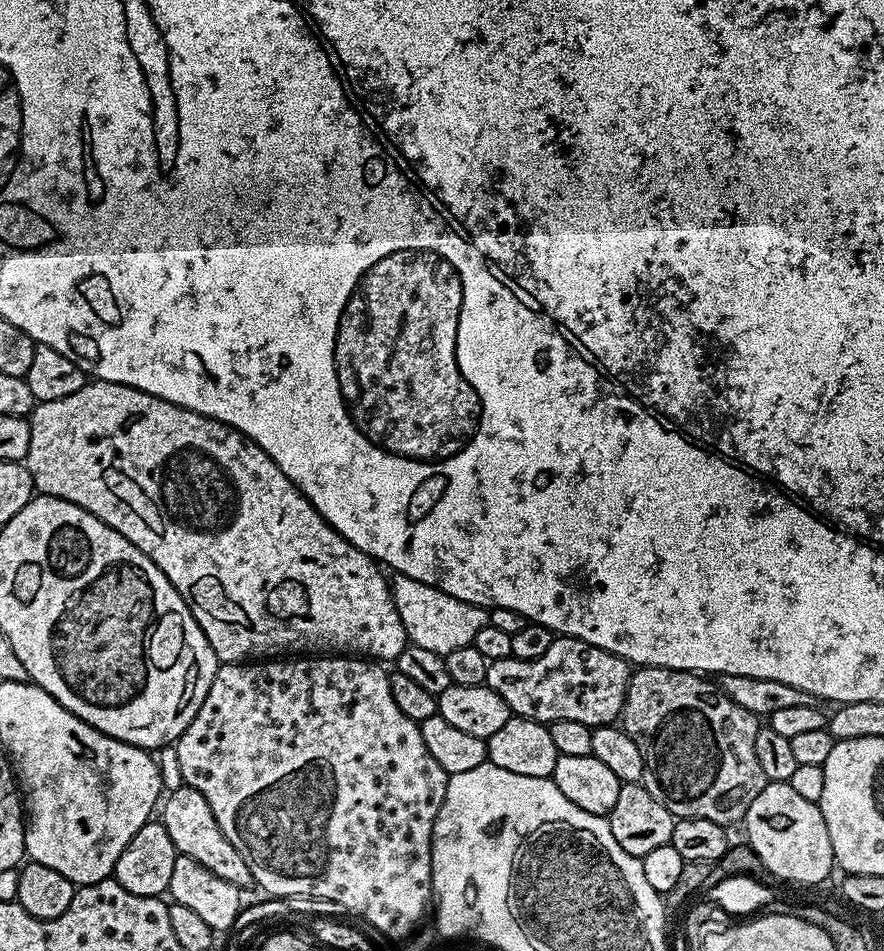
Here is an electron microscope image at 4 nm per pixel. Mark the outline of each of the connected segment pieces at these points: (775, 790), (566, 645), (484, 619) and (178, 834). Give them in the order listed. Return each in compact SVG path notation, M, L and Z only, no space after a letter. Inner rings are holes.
M767 783L764 789L750 802L750 810L744 815L742 828L748 831L746 843L758 854L758 858L764 864L765 873L777 876L780 880L793 880L796 884L820 884L828 875L834 872L834 857L832 855L832 843L830 834L826 830L826 822L820 813L820 805L814 802L806 802L806 798L800 797L792 788L791 783L783 784Z
M557 635L542 658L491 661L484 684L506 702L513 716L547 725L570 718L570 722L599 726L621 719L628 679L632 674L633 669L621 656L590 646L573 636Z
M393 575L390 580L392 601L400 615L402 626L406 630L409 641L425 650L444 657L450 650L458 650L462 646L472 644L478 634L488 625L489 609L478 604L462 602L462 598L454 598L426 582L418 582L409 576Z
M185 786L168 792L162 800L162 812L163 808L162 823L179 855L194 858L194 862L202 862L206 870L218 874L218 878L226 878L226 882L238 889L247 889L247 884L253 883L250 866L246 866L246 858L242 858L242 854L238 854L238 850L230 846L230 838L222 834L214 818L214 810L210 810L210 802L206 802L206 798L202 798L198 790Z

